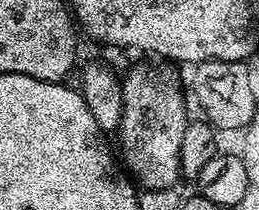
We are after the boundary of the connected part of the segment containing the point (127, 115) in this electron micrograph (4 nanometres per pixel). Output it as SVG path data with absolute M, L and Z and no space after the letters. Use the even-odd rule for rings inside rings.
M169 64L157 65L161 66L133 66L123 74L123 116L117 125L115 137L121 145L120 161L138 187L172 190L179 182L179 140L183 140L183 132L191 120L191 114L185 111L187 94L181 91L181 82L172 70L174 67Z

